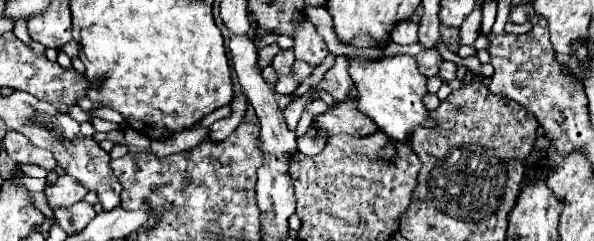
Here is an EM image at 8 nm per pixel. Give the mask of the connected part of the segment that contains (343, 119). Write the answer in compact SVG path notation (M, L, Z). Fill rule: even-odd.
M347 99L343 103L335 103L329 111L315 117L315 123L327 129L331 135L345 133L353 137L367 137L373 135L375 123L355 109L355 101Z

